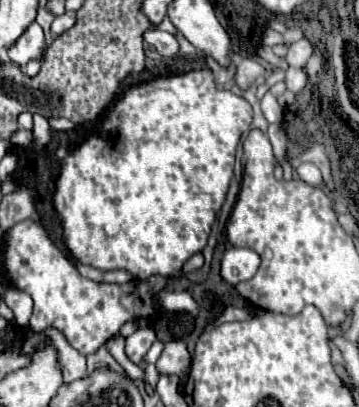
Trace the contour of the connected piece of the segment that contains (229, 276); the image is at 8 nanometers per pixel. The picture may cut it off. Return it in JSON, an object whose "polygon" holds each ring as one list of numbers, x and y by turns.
{"polygon":[[231,247,223,253,221,277,231,285,237,285,241,281,249,281,257,273,259,263,261,263,261,259,253,249]]}

